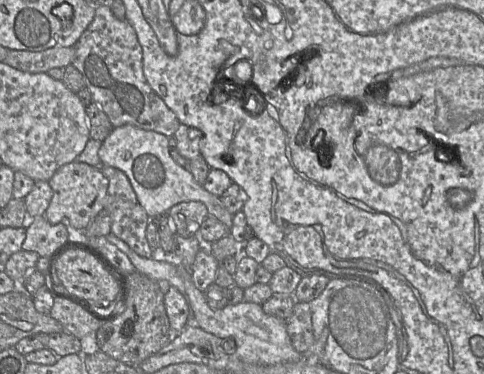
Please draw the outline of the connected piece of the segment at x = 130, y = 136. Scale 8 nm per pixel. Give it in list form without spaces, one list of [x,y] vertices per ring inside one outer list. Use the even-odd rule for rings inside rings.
[[[123,125],[114,128],[102,141],[98,155],[102,165],[117,168],[126,174],[150,219],[168,213],[178,203],[199,201],[205,204],[209,215],[220,220],[230,232],[234,215],[226,209],[220,197],[211,194],[194,180],[188,167],[181,167],[174,162],[169,154],[169,137],[133,125]]]

